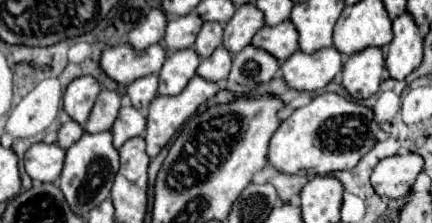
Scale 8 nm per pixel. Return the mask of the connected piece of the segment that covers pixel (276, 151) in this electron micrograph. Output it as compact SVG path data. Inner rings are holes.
M324 93L280 123L268 145L268 165L286 175L330 175L352 169L376 145L378 129L372 109L336 93Z

